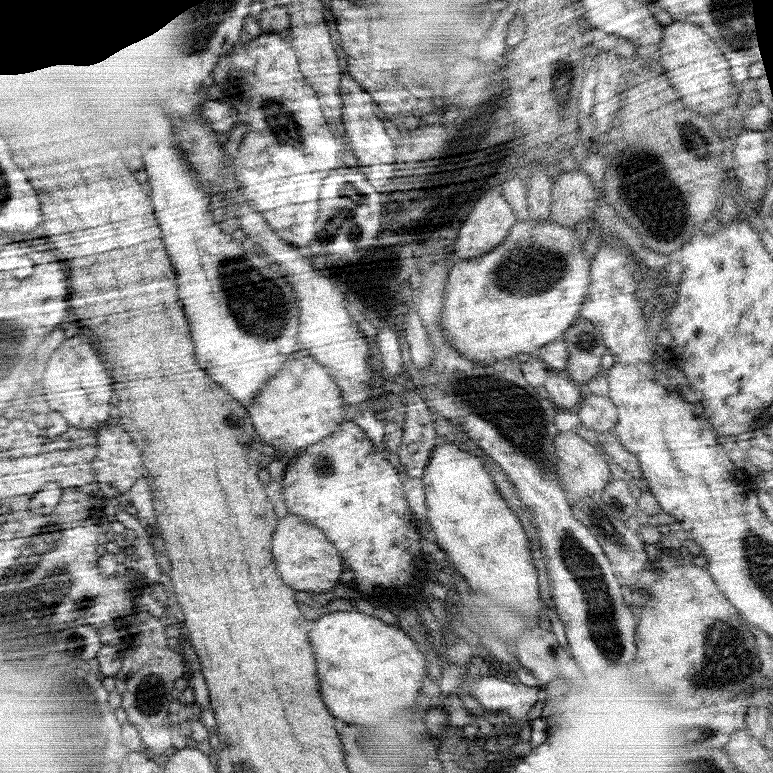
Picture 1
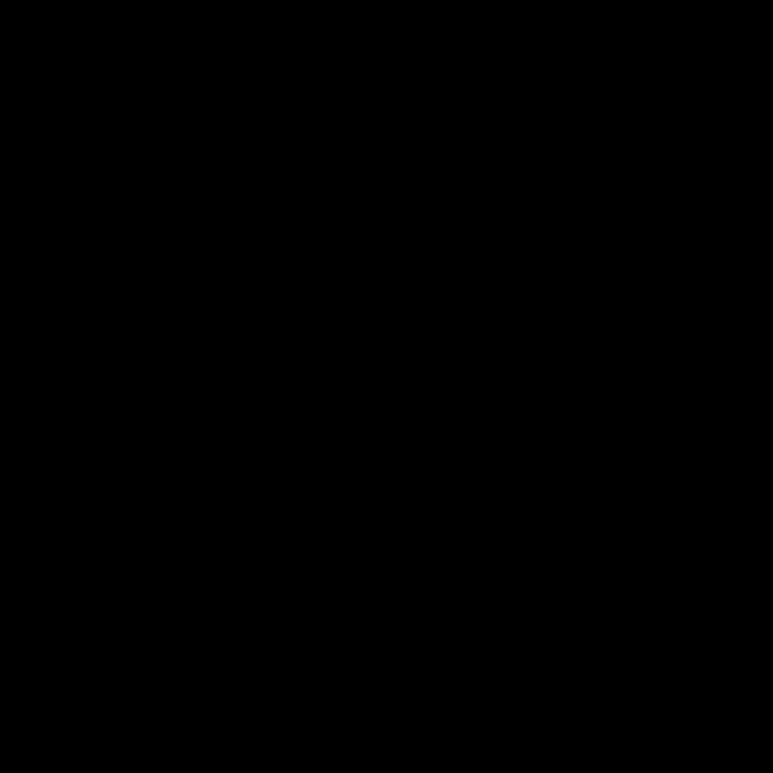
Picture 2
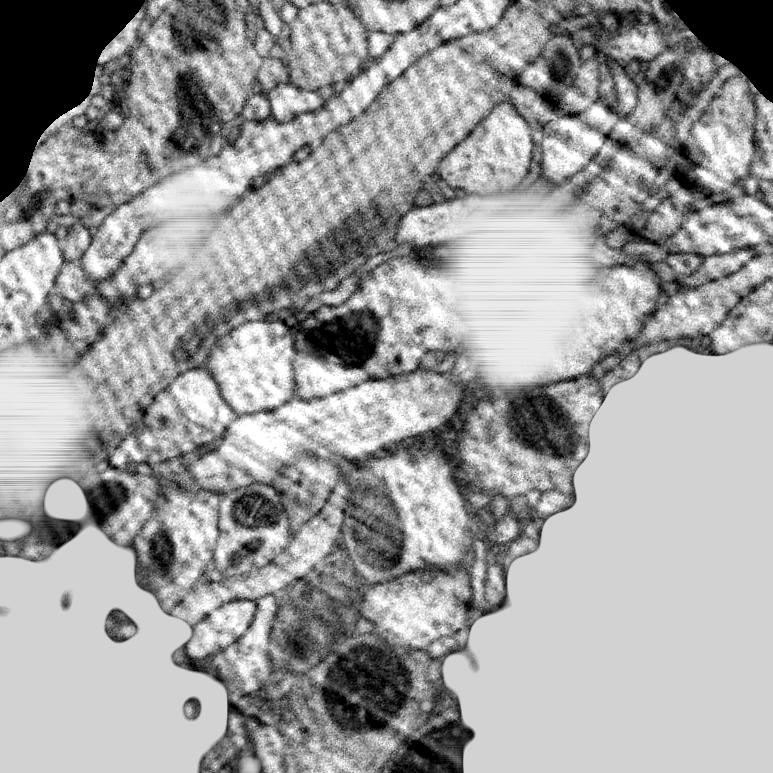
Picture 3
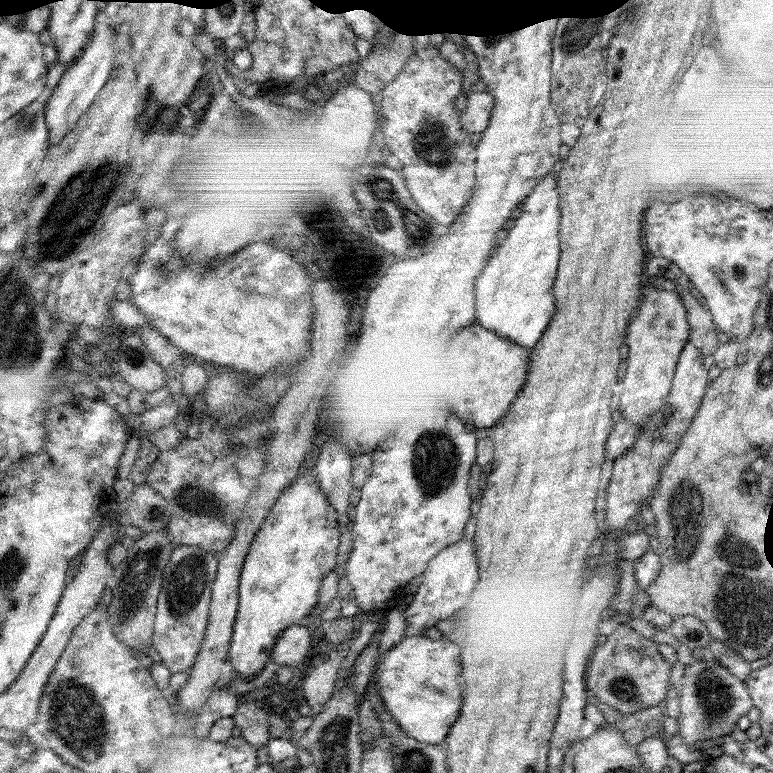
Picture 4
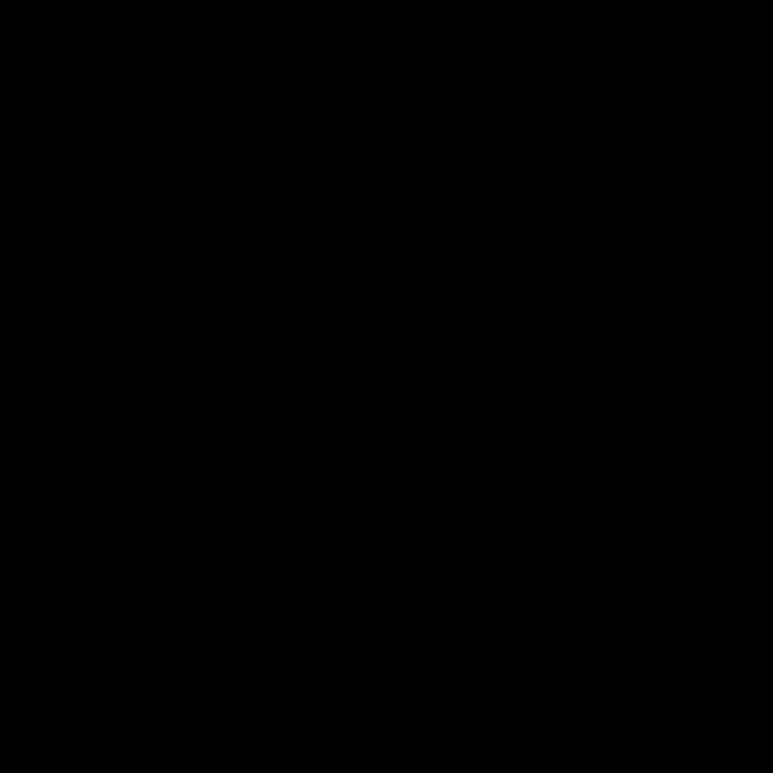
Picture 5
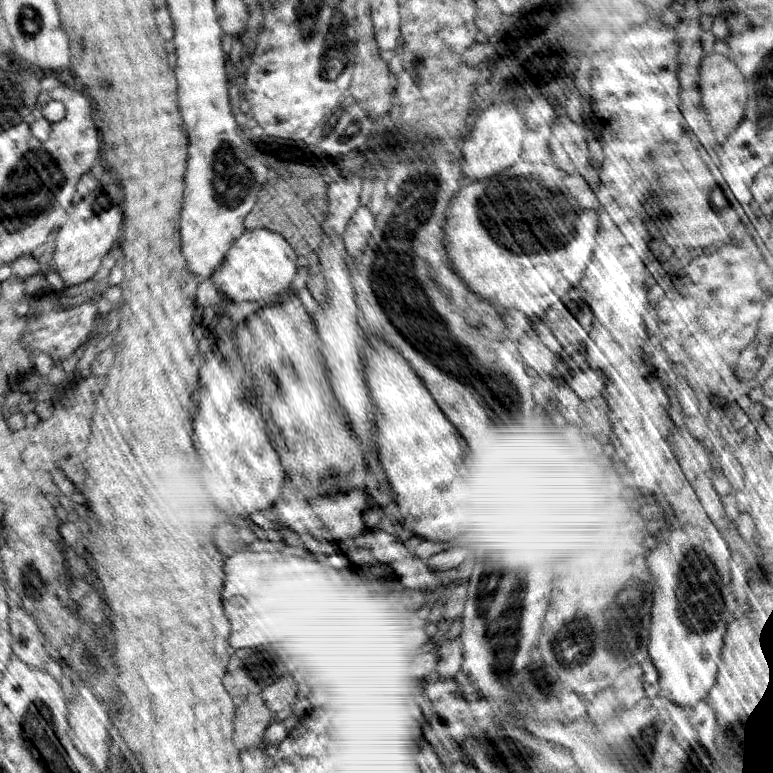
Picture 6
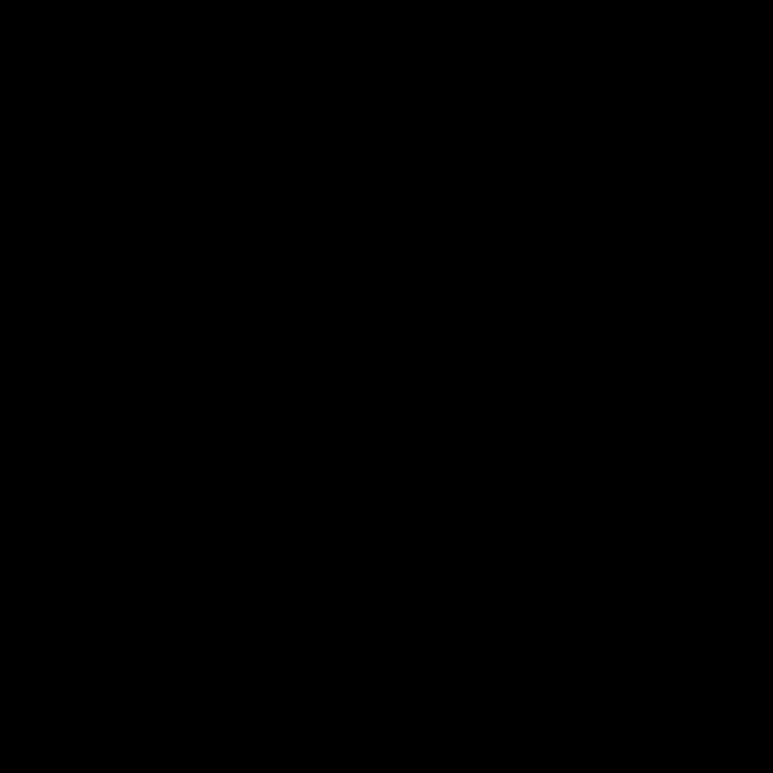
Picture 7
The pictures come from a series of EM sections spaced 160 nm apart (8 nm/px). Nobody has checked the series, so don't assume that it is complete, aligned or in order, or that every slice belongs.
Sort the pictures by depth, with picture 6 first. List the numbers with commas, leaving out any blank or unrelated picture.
6, 1, 4, 3

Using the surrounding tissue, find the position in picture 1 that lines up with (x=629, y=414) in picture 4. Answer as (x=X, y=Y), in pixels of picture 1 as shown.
(x=109, y=450)

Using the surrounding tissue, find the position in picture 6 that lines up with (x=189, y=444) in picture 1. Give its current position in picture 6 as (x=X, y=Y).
(x=147, y=309)

